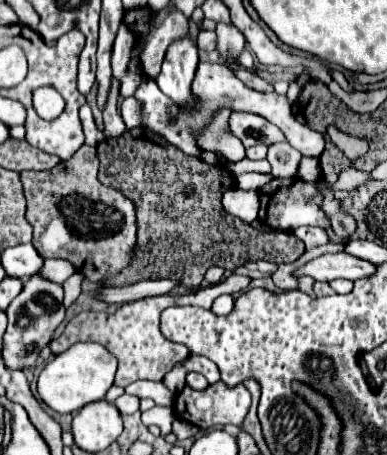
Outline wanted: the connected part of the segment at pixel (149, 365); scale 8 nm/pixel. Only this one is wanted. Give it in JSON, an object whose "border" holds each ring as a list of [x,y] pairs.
{"border":[[[233,274],[215,286],[203,286],[189,294],[161,294],[161,296],[149,296],[149,298],[127,302],[113,314],[81,312],[65,326],[63,334],[51,342],[51,350],[53,350],[53,354],[61,354],[77,342],[97,342],[97,344],[103,344],[119,362],[119,368],[115,374],[117,386],[125,388],[127,384],[131,384],[135,380],[163,380],[163,368],[173,368],[179,360],[189,356],[189,350],[185,350],[185,346],[181,346],[181,344],[175,344],[175,342],[163,338],[163,334],[159,330],[159,314],[171,306],[194,305],[210,309],[217,296],[241,292],[249,284],[251,284],[249,276]]]}

